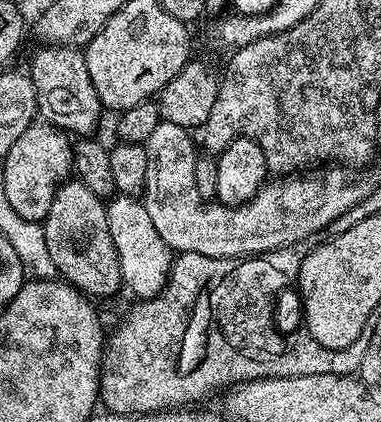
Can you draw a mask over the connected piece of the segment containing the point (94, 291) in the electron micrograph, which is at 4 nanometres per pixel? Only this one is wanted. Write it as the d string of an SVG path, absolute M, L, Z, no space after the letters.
M78 180L61 182L46 219L46 233L50 260L53 261L55 273L69 286L75 286L81 294L91 296L93 299L108 298L116 289L121 289L118 252L114 248L114 240L110 240L108 208L101 195L90 192L90 188L86 188L86 184Z

